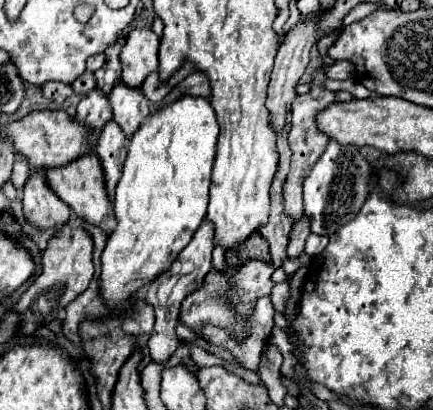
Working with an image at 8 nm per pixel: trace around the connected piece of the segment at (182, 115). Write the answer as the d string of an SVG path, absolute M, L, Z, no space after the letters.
M183 94L181 98L161 106L155 110L131 136L127 160L117 182L115 194L115 218L117 226L109 234L107 246L101 256L101 294L111 308L117 308L129 302L135 292L151 282L159 272L165 272L177 254L189 244L191 236L203 222L207 214L209 202L209 184L211 184L211 168L217 152L217 138L219 138L219 124L215 118L213 106L209 106L207 98Z

